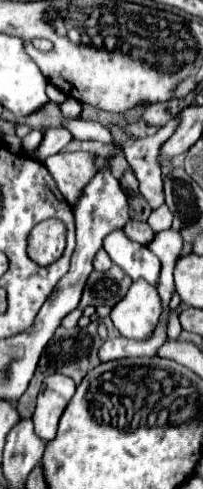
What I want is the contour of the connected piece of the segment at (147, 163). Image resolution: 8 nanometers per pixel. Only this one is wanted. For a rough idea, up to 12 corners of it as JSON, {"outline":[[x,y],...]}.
{"outline":[[180,116],[154,136],[120,144],[142,196],[164,204],[158,152],[180,126]]}

